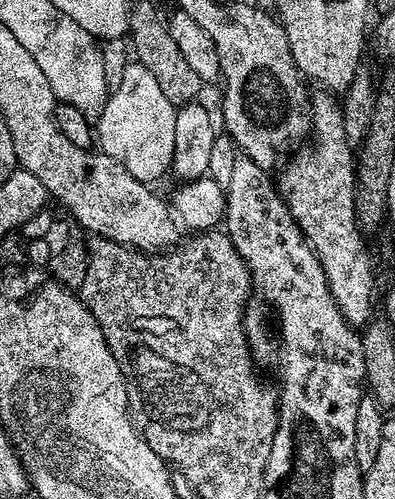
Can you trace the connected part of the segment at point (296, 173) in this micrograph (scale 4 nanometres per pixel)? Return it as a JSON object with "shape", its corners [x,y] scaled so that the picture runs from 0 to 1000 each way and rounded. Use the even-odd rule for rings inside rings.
{"shape":[[[803,188],[787,200],[787,279],[792,277],[792,305],[772,305],[765,313],[729,315],[732,331],[699,355],[701,383],[732,415],[742,443],[762,455],[772,483],[792,495],[792,505],[823,543],[838,589],[868,637],[881,649],[922,653],[937,647],[944,625],[944,529],[934,523],[934,497],[924,491],[927,475],[904,451],[899,429],[899,305],[873,275],[873,226],[866,210],[853,208],[841,190]]]}

